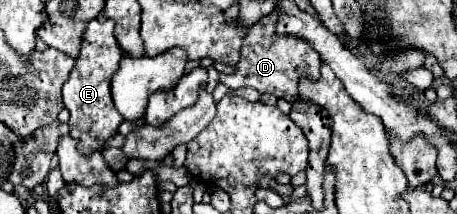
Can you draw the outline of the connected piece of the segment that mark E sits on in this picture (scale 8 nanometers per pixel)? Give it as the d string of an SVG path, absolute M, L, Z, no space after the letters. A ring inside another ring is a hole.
M96 18L88 20L76 66L72 68L66 84L62 86L64 106L70 110L70 136L74 136L82 154L90 154L90 150L100 150L104 142L116 134L116 128L124 120L110 98L110 80L120 68L120 60L122 48L114 38L114 22L98 22Z

